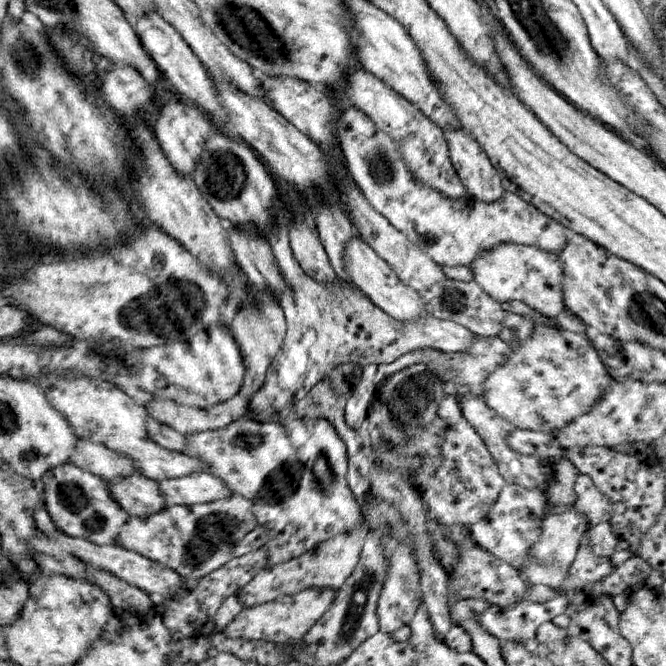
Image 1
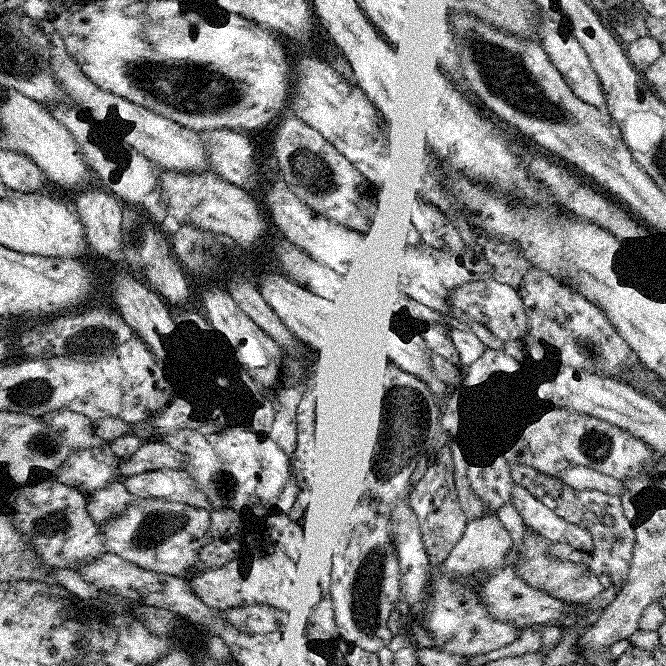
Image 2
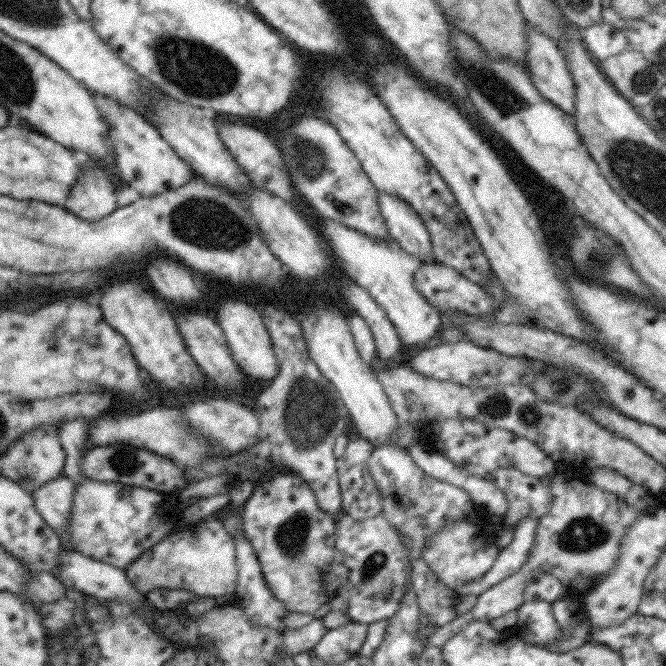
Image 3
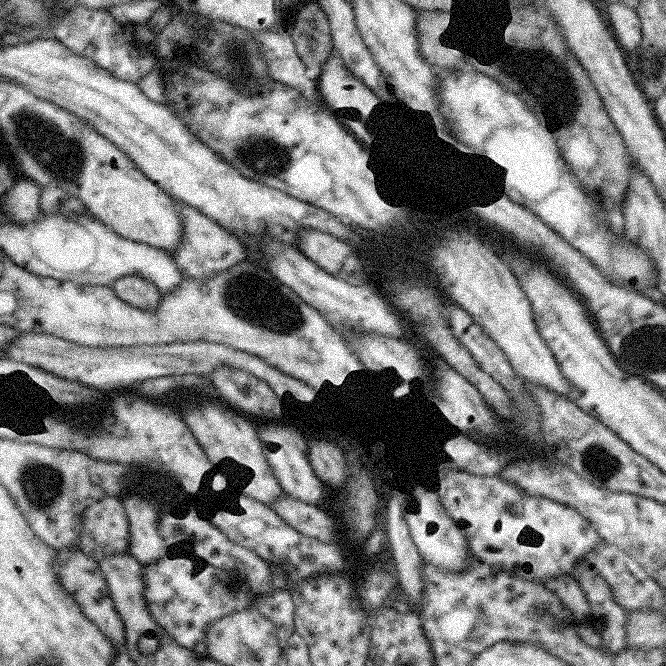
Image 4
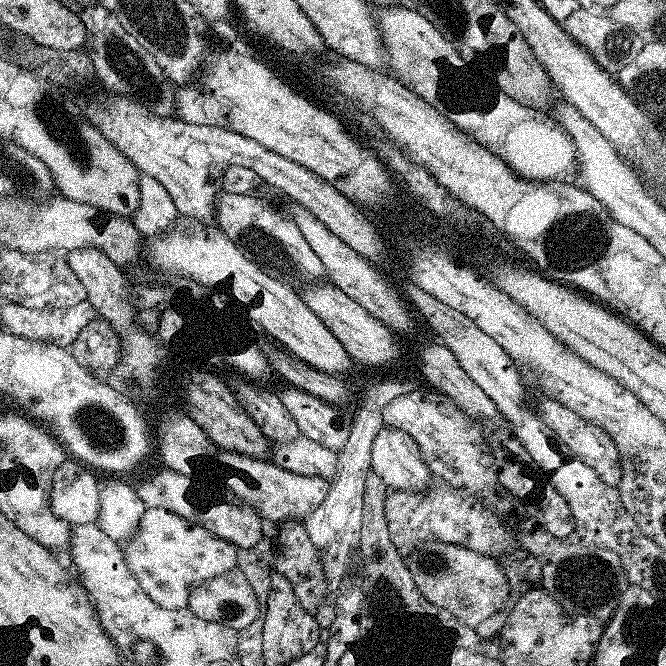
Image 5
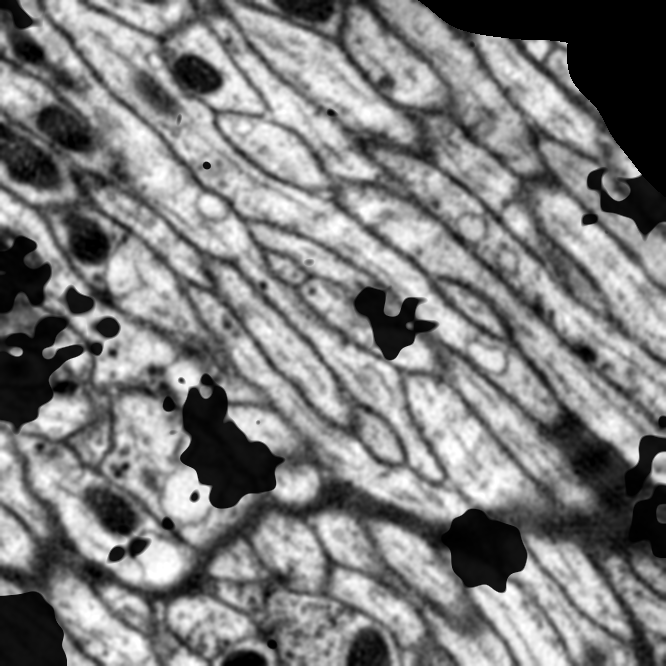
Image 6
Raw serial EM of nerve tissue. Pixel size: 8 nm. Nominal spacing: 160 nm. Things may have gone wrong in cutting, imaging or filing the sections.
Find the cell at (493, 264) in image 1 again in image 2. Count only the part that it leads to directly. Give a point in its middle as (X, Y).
(490, 304)

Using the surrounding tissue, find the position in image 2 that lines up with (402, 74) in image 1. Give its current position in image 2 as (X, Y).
(310, 107)

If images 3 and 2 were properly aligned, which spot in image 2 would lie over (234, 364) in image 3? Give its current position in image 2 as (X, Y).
(261, 392)

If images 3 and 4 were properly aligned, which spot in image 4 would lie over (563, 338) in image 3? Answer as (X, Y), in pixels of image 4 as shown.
(602, 413)

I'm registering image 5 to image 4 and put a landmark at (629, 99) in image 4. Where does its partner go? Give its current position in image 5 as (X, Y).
(515, 4)

